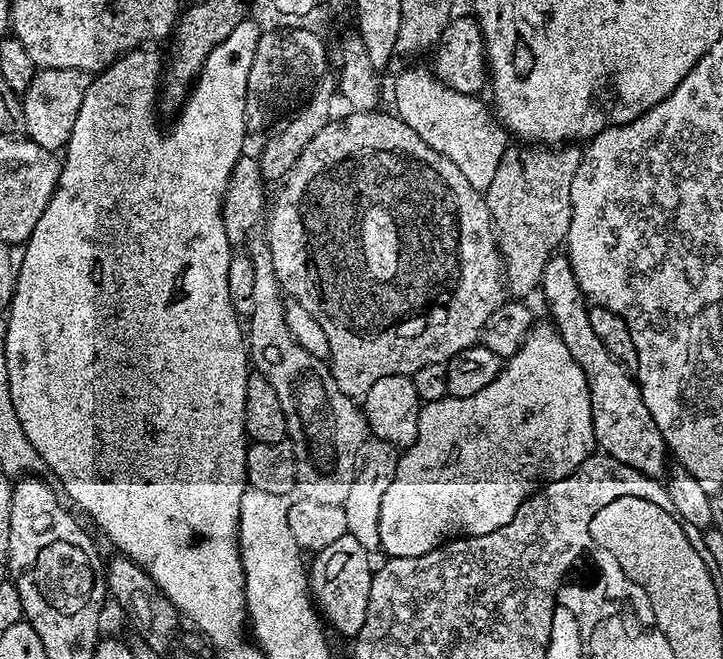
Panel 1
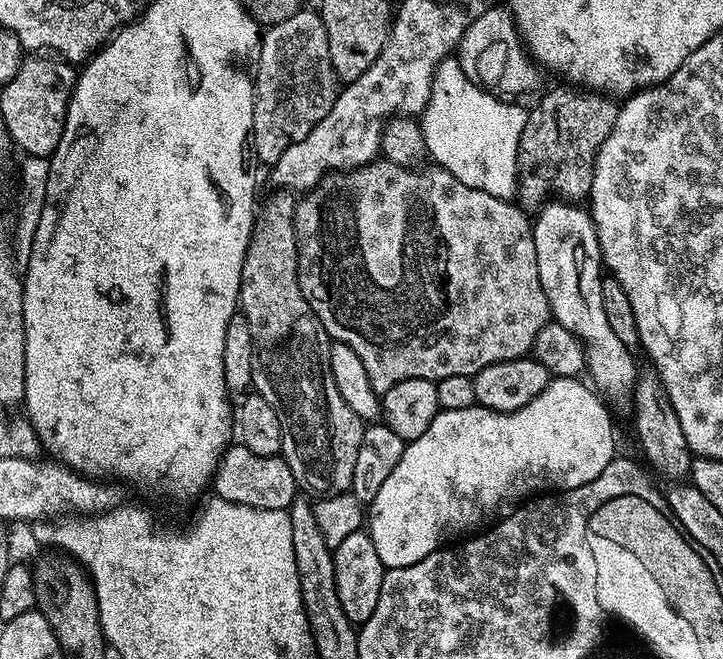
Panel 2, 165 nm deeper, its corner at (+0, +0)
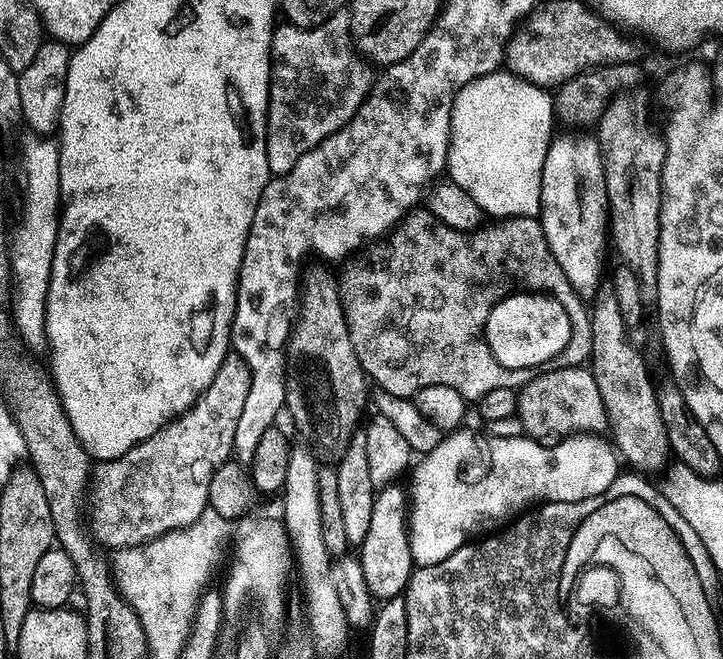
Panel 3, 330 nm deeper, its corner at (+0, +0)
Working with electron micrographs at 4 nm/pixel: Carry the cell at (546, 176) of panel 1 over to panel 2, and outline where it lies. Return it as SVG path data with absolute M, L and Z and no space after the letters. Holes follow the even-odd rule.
M567 86L548 92L536 104L536 109L528 112L528 121L520 135L520 158L518 172L521 177L528 176L528 184L538 191L557 188L563 199L568 202L580 202L591 193L594 166L596 165L596 149L600 148L614 130L616 119L620 113L620 104L611 95L599 90L589 90L584 86Z

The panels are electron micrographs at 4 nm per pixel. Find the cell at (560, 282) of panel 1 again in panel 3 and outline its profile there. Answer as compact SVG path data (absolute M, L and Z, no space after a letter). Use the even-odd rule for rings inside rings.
M582 136L555 137L548 145L544 159L542 182L540 183L540 225L544 227L544 237L548 248L554 254L562 274L570 282L572 290L584 302L600 288L604 276L604 251L610 248L609 206L607 184L604 181L604 157L601 145L595 139L586 140Z

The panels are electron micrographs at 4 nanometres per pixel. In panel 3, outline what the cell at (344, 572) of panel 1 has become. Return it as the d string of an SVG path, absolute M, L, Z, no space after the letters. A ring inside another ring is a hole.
M393 482L379 489L374 502L374 515L370 518L370 534L358 545L360 567L358 573L362 584L377 601L385 602L401 595L408 587L413 563L408 545L408 524L406 521L406 492L399 483Z

